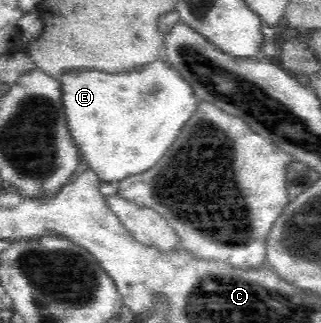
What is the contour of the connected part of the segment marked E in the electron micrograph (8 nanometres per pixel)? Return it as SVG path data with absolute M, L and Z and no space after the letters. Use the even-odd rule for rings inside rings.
M163 58L130 72L68 71L60 76L60 82L69 134L81 158L102 182L115 185L152 168L200 103L187 80Z

